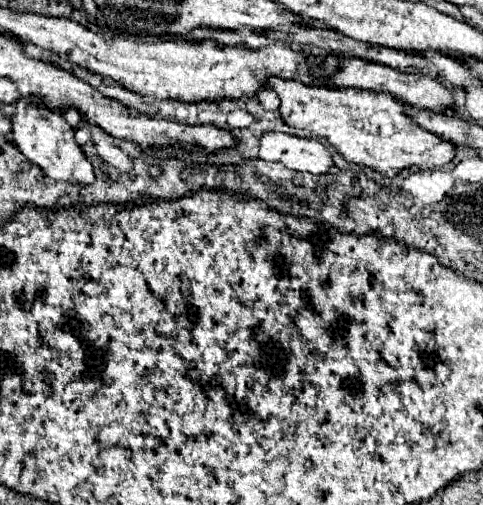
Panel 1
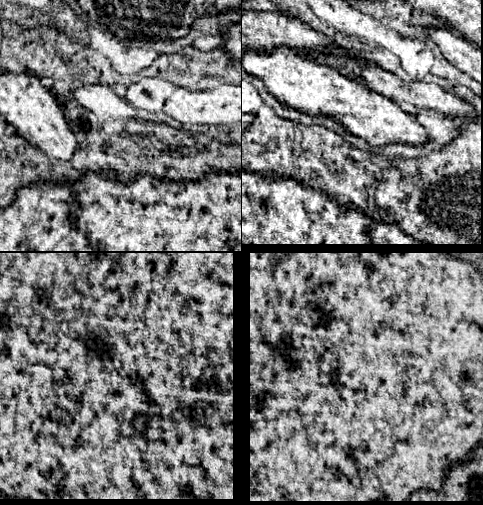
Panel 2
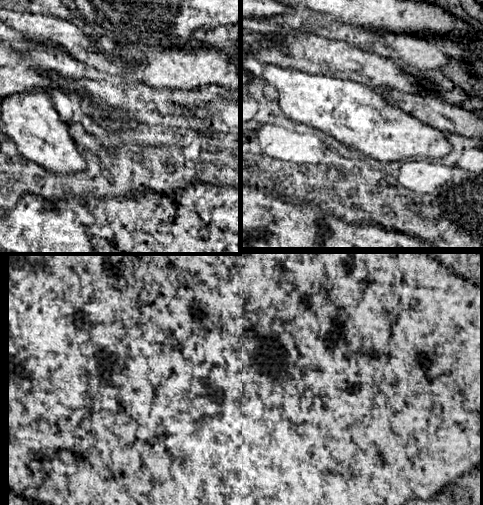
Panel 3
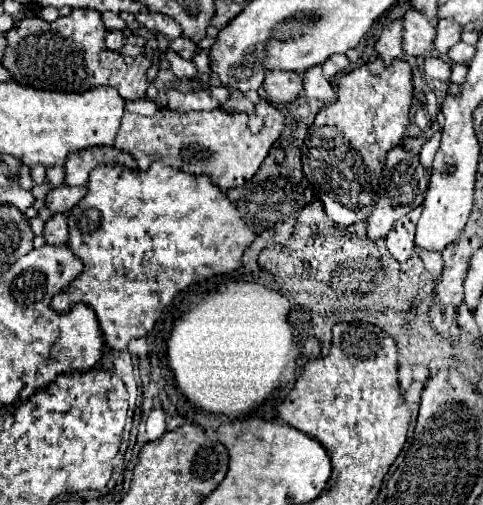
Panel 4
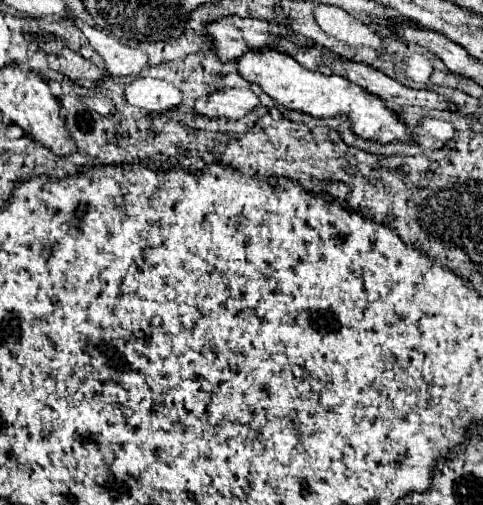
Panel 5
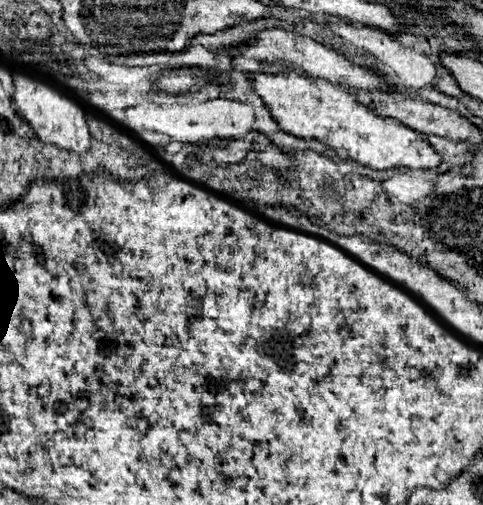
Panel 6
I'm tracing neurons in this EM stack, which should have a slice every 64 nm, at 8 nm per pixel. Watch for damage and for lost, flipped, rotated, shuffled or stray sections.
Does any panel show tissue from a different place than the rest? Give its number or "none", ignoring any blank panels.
4

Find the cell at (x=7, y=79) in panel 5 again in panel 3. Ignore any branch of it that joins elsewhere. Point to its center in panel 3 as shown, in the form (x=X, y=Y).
(x=30, y=120)

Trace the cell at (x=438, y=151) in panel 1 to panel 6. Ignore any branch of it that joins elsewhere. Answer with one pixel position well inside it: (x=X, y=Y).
(x=312, y=108)

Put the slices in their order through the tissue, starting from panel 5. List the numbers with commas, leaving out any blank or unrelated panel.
5, 2, 6, 3, 1

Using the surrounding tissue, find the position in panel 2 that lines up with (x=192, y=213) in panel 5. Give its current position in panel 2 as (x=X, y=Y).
(x=191, y=211)

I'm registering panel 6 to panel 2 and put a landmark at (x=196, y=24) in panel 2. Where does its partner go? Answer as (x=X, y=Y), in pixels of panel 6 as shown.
(x=191, y=35)

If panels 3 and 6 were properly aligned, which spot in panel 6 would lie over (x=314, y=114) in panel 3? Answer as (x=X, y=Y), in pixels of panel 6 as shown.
(x=307, y=129)

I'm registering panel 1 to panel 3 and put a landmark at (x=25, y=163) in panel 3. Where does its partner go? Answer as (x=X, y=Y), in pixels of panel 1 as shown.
(x=29, y=164)

